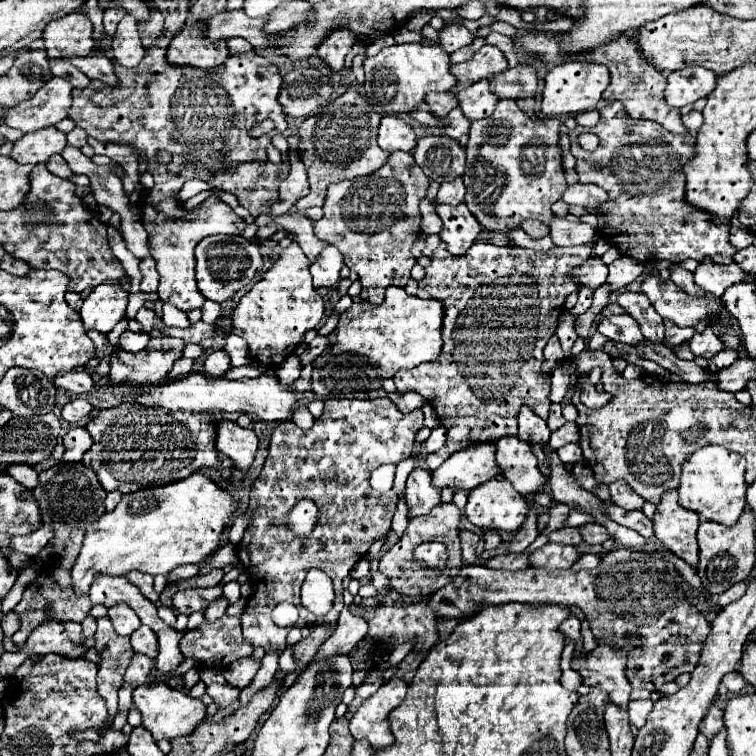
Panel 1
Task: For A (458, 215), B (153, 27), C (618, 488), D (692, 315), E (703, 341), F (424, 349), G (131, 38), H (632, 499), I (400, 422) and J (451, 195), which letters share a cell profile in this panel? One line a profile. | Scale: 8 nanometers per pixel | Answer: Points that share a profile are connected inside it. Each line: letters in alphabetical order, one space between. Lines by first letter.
A
B
C H
D
E
F
G
I
J

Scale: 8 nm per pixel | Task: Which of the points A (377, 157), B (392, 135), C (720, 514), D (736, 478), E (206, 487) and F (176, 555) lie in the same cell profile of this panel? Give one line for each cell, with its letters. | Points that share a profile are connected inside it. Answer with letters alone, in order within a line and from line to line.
A
B
C D
E F

